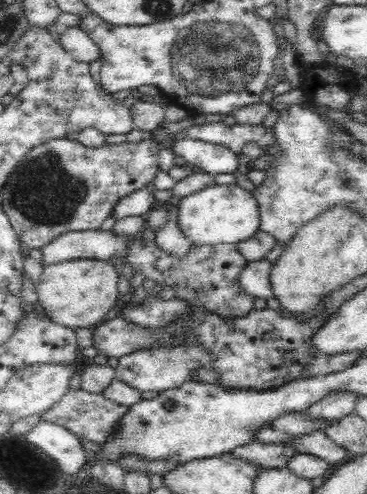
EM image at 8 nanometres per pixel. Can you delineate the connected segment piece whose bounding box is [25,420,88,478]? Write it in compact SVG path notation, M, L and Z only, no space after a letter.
M41 420L25 437L53 458L57 467L71 478L87 458L88 452L82 446L82 440L59 424Z

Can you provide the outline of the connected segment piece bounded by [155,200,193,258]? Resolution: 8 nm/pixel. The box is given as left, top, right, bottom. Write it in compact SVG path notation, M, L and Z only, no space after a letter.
M176 200L168 202L166 209L168 220L162 224L162 228L155 231L155 243L172 257L185 258L193 244L178 228Z

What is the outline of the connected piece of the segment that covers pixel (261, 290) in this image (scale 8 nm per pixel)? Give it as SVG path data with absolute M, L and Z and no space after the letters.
M266 259L248 261L248 264L238 273L238 282L242 290L254 298L272 298L271 268L272 264Z

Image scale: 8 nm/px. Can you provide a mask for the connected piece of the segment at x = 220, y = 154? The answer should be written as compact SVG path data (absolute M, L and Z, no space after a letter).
M189 137L175 141L172 153L182 157L189 169L202 169L212 177L217 174L234 174L239 166L238 154L228 148Z

